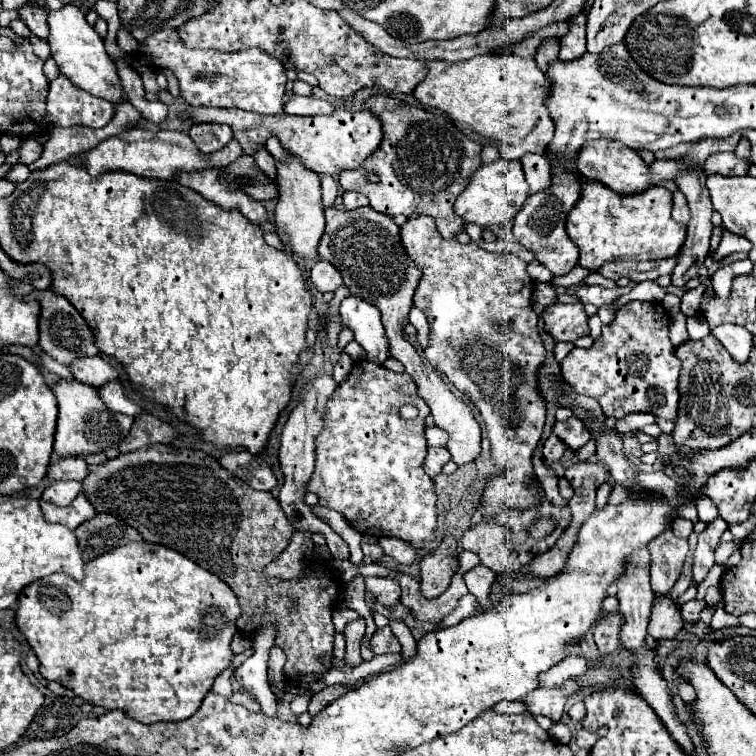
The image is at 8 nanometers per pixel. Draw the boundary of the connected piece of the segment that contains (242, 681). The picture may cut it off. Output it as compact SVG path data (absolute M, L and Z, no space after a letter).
M274 626L260 630L252 640L254 654L246 662L242 662L234 672L234 678L238 680L238 684L244 686L258 700L258 704L262 706L262 712L266 716L276 716L276 696L272 694L268 676L266 676L268 652L272 648L274 636L276 636Z

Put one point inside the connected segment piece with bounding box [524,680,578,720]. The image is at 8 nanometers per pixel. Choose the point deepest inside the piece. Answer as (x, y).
(550, 703)

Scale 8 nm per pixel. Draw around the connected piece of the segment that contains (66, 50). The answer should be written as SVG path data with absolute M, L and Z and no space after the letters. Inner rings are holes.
M64 4L60 10L50 10L48 28L50 28L48 44L52 50L52 58L56 60L62 74L66 74L76 86L80 86L82 90L86 90L94 96L100 96L100 98L106 98L112 102L120 102L124 98L120 78L116 74L116 66L110 60L110 56L106 54L102 38L86 22L84 12L80 8L72 6L72 4L70 6Z

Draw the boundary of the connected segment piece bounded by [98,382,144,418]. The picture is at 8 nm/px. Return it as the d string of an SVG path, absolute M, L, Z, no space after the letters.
M110 382L106 384L104 388L98 390L104 404L112 410L112 412L120 412L120 414L126 414L126 416L140 416L144 412L144 408L140 404L136 404L134 400L130 400L122 388L120 382Z

